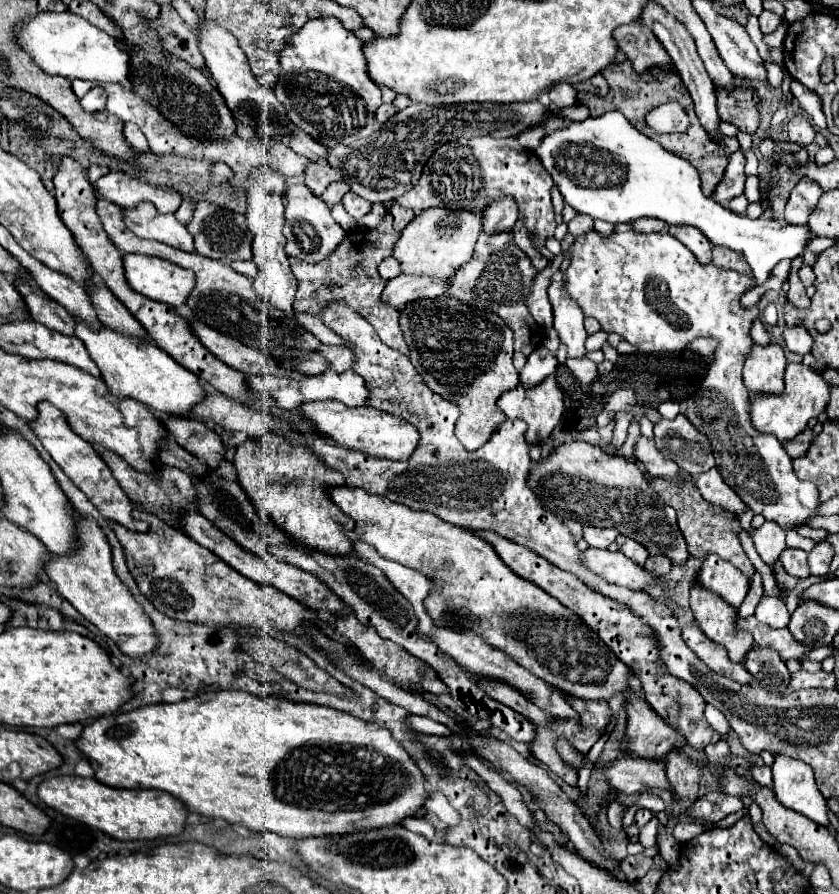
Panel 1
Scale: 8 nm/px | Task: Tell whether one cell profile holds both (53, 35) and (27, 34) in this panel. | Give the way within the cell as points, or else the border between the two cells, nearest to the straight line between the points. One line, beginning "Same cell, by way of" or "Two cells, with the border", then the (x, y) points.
Same cell, by way of (40, 35)

